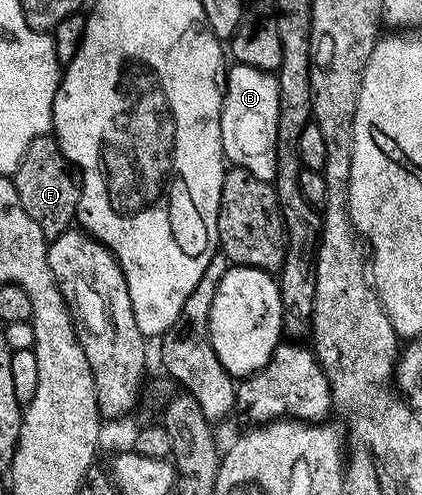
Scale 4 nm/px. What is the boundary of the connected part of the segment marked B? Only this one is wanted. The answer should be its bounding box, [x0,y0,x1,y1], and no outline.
[220,63,279,182]

